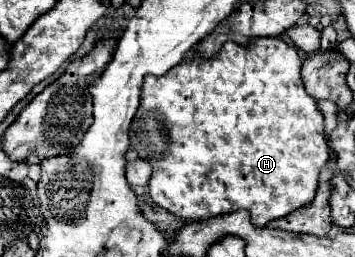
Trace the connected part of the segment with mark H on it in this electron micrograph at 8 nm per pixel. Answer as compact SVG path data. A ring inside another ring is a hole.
M259 37L251 41L249 47L241 47L233 41L227 41L227 45L223 45L215 57L195 59L191 63L183 61L163 77L147 75L141 87L141 105L129 129L129 141L131 141L131 147L139 153L139 157L149 159L153 165L153 175L149 179L149 195L155 205L167 209L169 213L175 213L181 219L193 219L193 221L207 221L231 211L247 209L253 217L253 225L265 227L269 221L285 217L287 213L293 213L295 209L309 205L313 201L317 191L317 181L319 181L319 169L327 165L327 161L331 161L331 147L327 143L323 121L325 119L317 105L317 99L311 99L311 95L305 91L303 77L301 77L301 59L297 55L297 49L293 45L287 45L279 37ZM155 137L159 137L161 143L155 145Z

